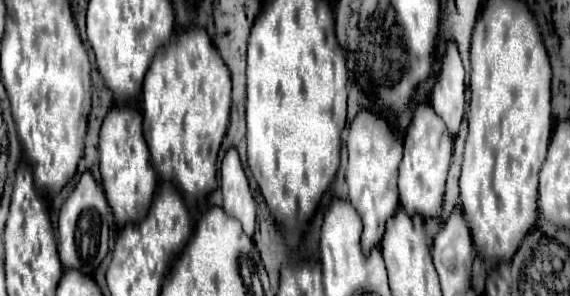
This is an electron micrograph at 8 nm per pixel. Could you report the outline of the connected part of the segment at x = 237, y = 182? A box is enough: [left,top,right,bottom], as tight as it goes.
[220,148,256,236]

